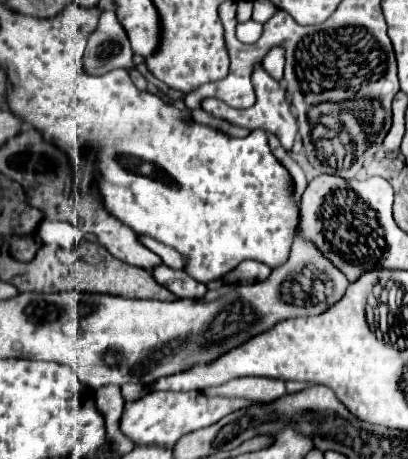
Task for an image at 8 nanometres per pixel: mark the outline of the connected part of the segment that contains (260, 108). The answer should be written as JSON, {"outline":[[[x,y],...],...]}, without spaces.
{"outline":[[[256,65],[254,75],[252,75],[252,85],[254,85],[254,91],[256,91],[256,103],[254,103],[252,107],[248,107],[248,109],[228,107],[228,105],[226,105],[224,101],[220,101],[220,99],[204,99],[204,101],[202,101],[202,109],[204,109],[206,113],[218,117],[218,119],[224,119],[224,121],[228,121],[228,123],[232,123],[232,125],[238,125],[238,127],[244,127],[244,129],[249,129],[250,131],[263,129],[268,131],[268,133],[274,133],[274,135],[280,139],[282,147],[284,147],[284,149],[290,149],[292,143],[294,143],[294,137],[296,137],[296,133],[298,133],[298,125],[296,125],[296,119],[294,119],[294,115],[292,115],[292,111],[290,111],[290,103],[286,101],[284,89],[280,87],[278,81],[274,81],[274,79],[262,69],[262,65]]]}

